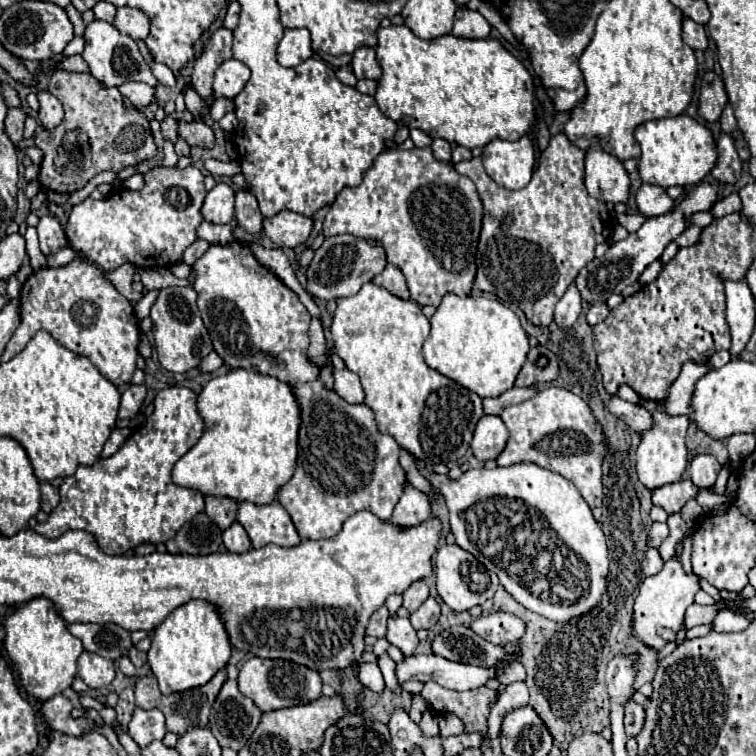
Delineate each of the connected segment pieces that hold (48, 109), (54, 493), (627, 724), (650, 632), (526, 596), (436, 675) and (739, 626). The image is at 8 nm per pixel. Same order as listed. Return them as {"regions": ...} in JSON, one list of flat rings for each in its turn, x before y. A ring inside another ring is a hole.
{"regions":[[[40,92,40,94,38,94,38,100,40,100,38,120,42,122,42,126,44,126,46,130,56,128,56,126,62,122,62,118,64,118,62,104,60,104,58,98,54,98,50,92]],[[44,482,42,488,40,488,40,492,42,492,42,512,50,514,58,506,58,502,60,502,58,488,54,488,54,486,50,486,50,484]],[[628,700,624,704,624,728,628,736,636,736,642,730,644,724,644,708,636,704,634,700]],[[670,558,664,568,656,574,644,580,640,586,640,594,634,602,634,614,630,622,632,636,642,642,648,648,662,648,664,644,672,642,676,638,676,632,680,630,684,622,684,612,686,608,694,602,694,594,700,590,698,586,698,576,696,574,686,574,676,558]],[[418,459,415,462,424,478,430,480,432,486,438,488,446,498,450,530,456,538,456,544,474,554,486,566,486,570,498,574,500,584,518,604,548,620,566,622,570,618,578,618,578,614,586,614,586,610,592,610,600,602,606,590,608,546,590,506,570,480,530,462,494,470,468,470,460,480,450,480,446,474,436,474,428,462]],[[428,654,428,656,406,656,402,662,396,664,396,678,400,684,418,680,418,682,438,682,448,690,474,690,484,686,488,680,494,678,490,670,482,670,480,666,458,664,450,662,442,656]],[[720,610,718,618,712,624,712,630,714,632,740,632,740,630,746,630,748,624,750,624,748,616,734,614,730,610]]]}

